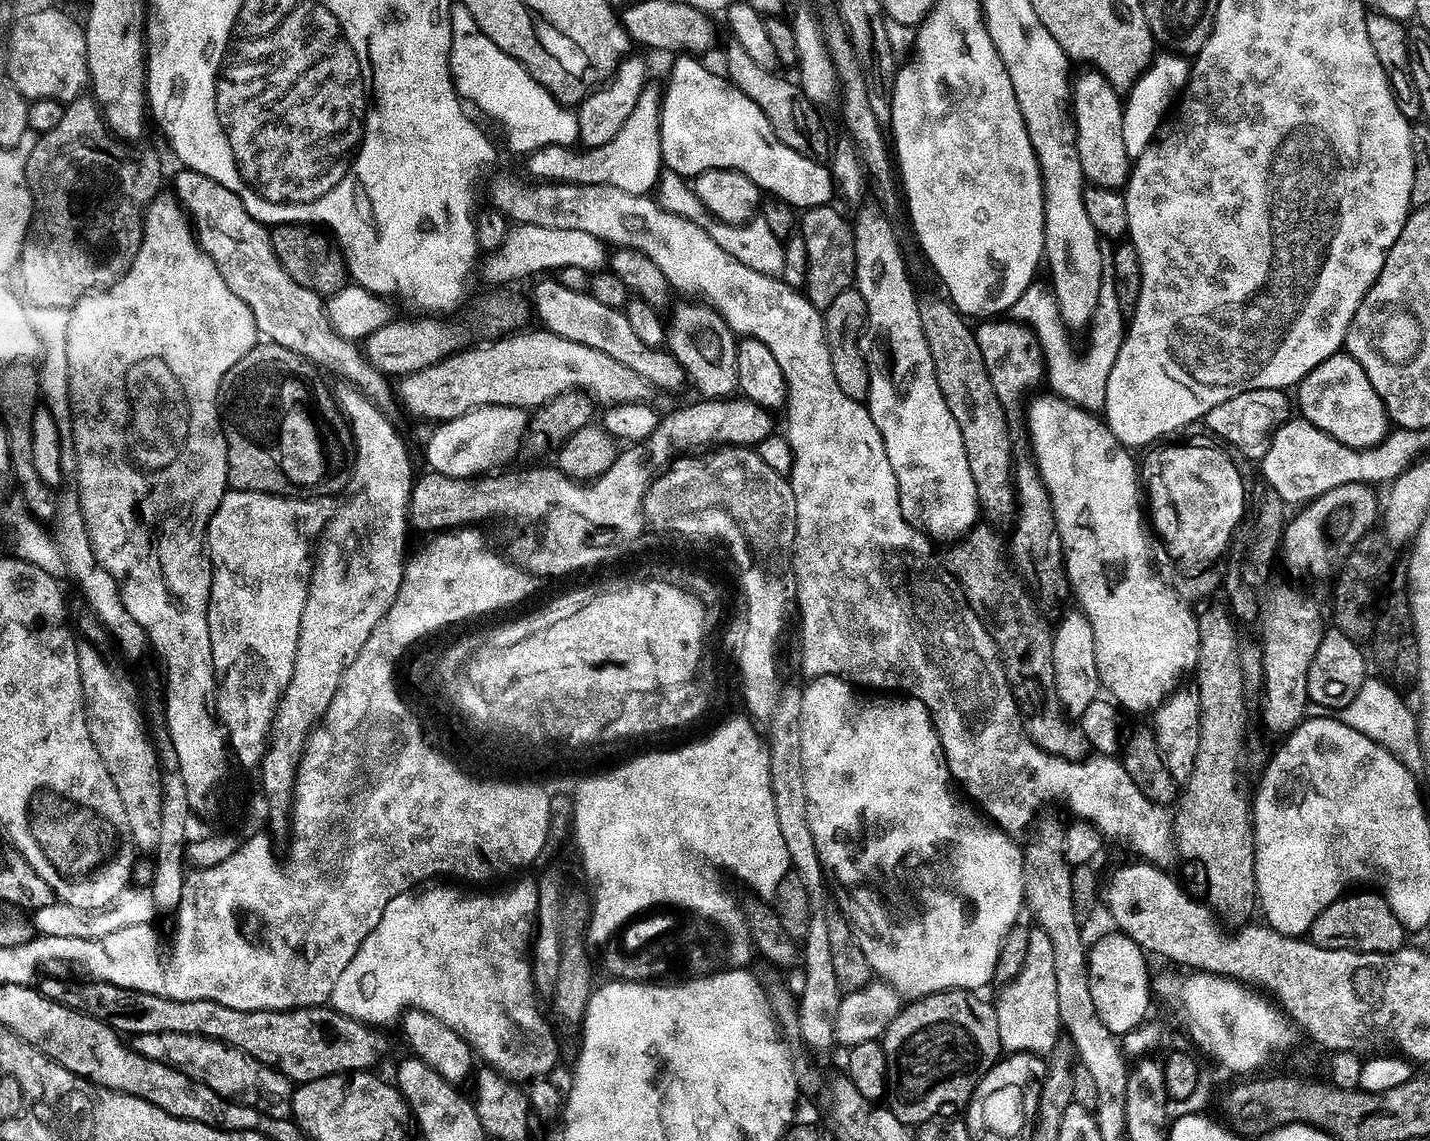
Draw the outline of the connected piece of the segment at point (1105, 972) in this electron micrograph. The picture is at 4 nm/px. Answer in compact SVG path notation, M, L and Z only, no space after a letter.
M1115 935L1104 936L1096 945L1091 945L1088 954L1088 981L1094 1006L1102 1022L1117 1038L1123 1038L1149 1019L1148 1007L1154 1001L1154 980L1148 977L1149 957L1144 949L1129 936Z

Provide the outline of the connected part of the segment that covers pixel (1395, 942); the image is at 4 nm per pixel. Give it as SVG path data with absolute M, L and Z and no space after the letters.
M1364 890L1361 896L1345 895L1335 900L1316 919L1310 933L1311 943L1322 949L1340 949L1347 952L1378 953L1397 952L1405 947L1406 933L1402 922L1390 910L1383 896L1372 890Z

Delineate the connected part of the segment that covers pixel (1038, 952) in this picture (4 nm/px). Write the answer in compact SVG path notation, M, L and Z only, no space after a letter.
M1033 931L1030 954L1026 954L1022 974L1001 992L1004 993L994 1007L1003 1051L1008 1054L1052 1053L1062 1038L1062 1025L1058 1010L1058 974L1054 971L1054 942L1050 942L1050 934Z

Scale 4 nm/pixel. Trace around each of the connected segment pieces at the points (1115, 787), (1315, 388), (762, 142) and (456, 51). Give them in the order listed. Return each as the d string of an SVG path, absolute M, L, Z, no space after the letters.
M1099 754L1086 758L1086 768L1082 770L1080 778L1082 782L1074 790L1076 809L1066 806L1077 821L1092 824L1109 841L1121 840L1129 844L1140 855L1137 857L1149 864L1168 866L1172 859L1177 859L1173 813L1165 805L1150 802L1146 794L1134 786L1130 774L1126 774L1119 759Z
M1337 354L1322 362L1300 383L1299 392L1299 415L1318 426L1318 430L1330 438L1342 442L1342 446L1363 450L1376 448L1388 439L1390 421L1386 406L1382 398L1378 398L1378 390L1374 390L1370 378L1366 378L1366 370L1362 370L1362 366L1358 366L1352 356Z
M687 54L672 68L672 77L668 80L668 88L663 93L661 110L661 154L663 163L669 173L695 178L714 170L730 170L741 172L760 187L761 193L788 203L795 210L815 210L827 208L833 203L834 177L831 167L819 164L811 155L786 146L774 134L766 114L742 94L742 90L734 87L731 80L723 75L715 76L708 68L703 68L699 59Z
M464 14L452 21L452 80L456 83L456 90L469 105L477 104L492 120L497 120L505 128L504 136L508 139L508 148L512 152L526 152L533 154L542 148L556 145L569 147L580 139L579 118L575 111L569 110L559 100L549 94L523 66L510 54L498 50L486 34L480 32L471 16Z

